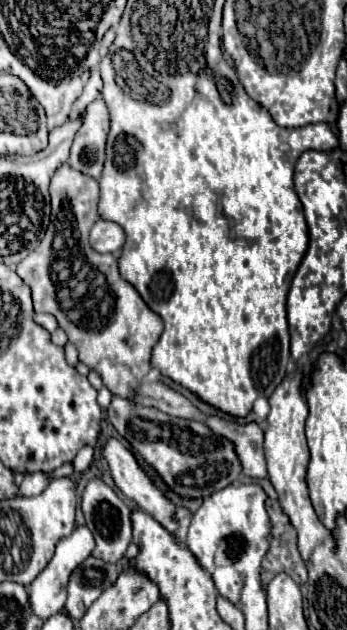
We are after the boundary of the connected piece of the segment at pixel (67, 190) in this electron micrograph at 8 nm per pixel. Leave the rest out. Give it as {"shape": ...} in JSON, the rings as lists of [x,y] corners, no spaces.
{"shape":[[[63,164],[51,178],[49,192],[51,192],[51,206],[53,206],[51,224],[45,232],[45,238],[39,242],[39,246],[19,264],[17,274],[23,278],[25,284],[31,286],[35,312],[53,314],[59,322],[59,328],[65,330],[69,342],[75,344],[75,348],[79,352],[79,360],[89,370],[95,370],[101,376],[103,384],[109,388],[111,394],[129,398],[131,392],[135,390],[135,386],[151,370],[149,358],[151,358],[153,346],[157,344],[157,340],[161,336],[163,322],[155,312],[149,310],[149,306],[137,294],[137,290],[121,278],[115,256],[99,254],[89,246],[89,230],[99,220],[99,214],[97,214],[99,184],[97,184],[97,180],[73,170],[69,164]]]}

